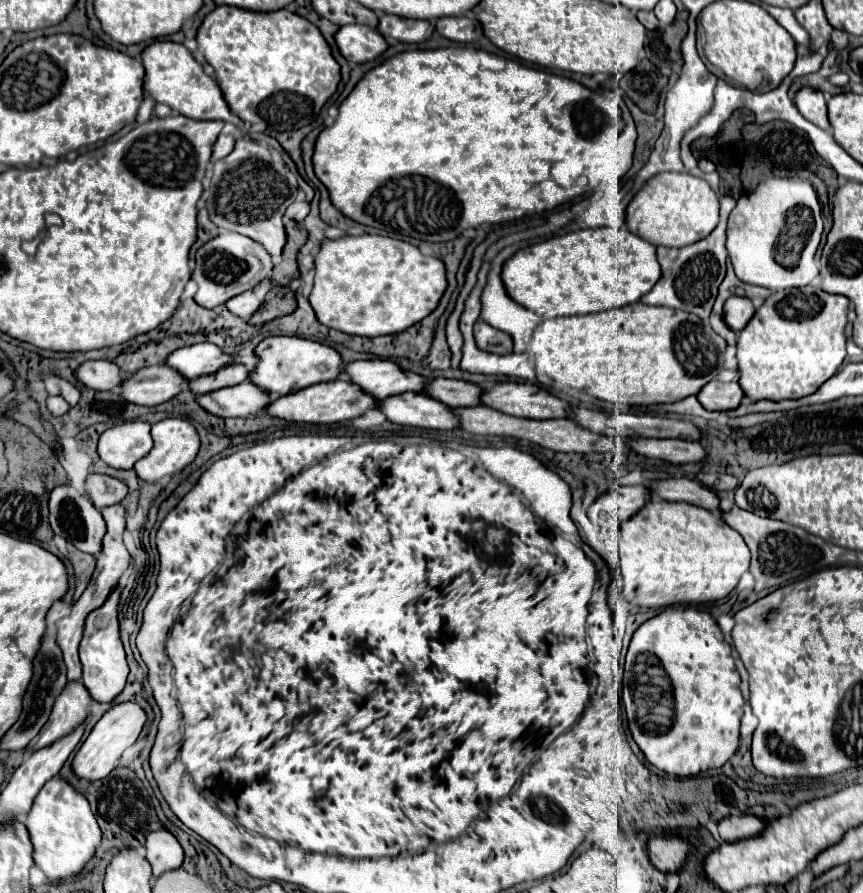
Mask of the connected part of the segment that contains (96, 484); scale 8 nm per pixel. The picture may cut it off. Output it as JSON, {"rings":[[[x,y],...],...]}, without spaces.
{"rings":[[[89,474],[85,478],[85,490],[91,496],[95,506],[111,506],[119,504],[127,496],[127,486],[105,474]]]}

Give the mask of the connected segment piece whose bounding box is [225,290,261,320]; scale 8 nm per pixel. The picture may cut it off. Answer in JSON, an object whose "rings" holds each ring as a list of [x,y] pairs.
{"rings":[[[249,290],[249,292],[241,294],[241,296],[235,296],[233,300],[227,300],[227,302],[225,302],[225,306],[227,306],[233,314],[237,314],[237,316],[241,316],[241,318],[245,318],[245,320],[249,320],[249,318],[253,316],[253,312],[257,312],[257,310],[259,310],[261,300],[255,296],[255,292],[253,292],[253,290]]]}

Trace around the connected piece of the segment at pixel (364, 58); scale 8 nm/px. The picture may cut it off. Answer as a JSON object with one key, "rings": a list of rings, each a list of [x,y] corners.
{"rings":[[[349,24],[341,26],[339,32],[335,34],[337,46],[341,54],[355,64],[363,64],[369,60],[379,58],[387,48],[387,40],[377,32],[375,28],[361,26],[361,24]]]}

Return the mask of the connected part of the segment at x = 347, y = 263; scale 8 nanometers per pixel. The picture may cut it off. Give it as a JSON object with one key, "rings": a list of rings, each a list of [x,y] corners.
{"rings":[[[379,234],[343,236],[339,240],[329,240],[315,256],[315,266],[315,284],[309,302],[317,314],[317,320],[321,320],[321,324],[325,324],[327,328],[369,338],[397,334],[421,322],[439,306],[439,300],[447,288],[445,264],[439,258],[421,254],[419,248],[409,242]]]}

